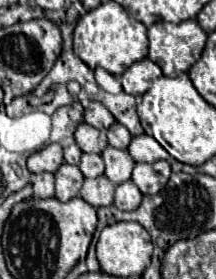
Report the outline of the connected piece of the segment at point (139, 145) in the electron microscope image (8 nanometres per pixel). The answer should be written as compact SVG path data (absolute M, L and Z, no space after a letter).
M151 135L133 137L127 151L133 157L133 161L137 161L137 163L139 161L151 163L151 161L159 161L159 159L169 159L169 153Z

